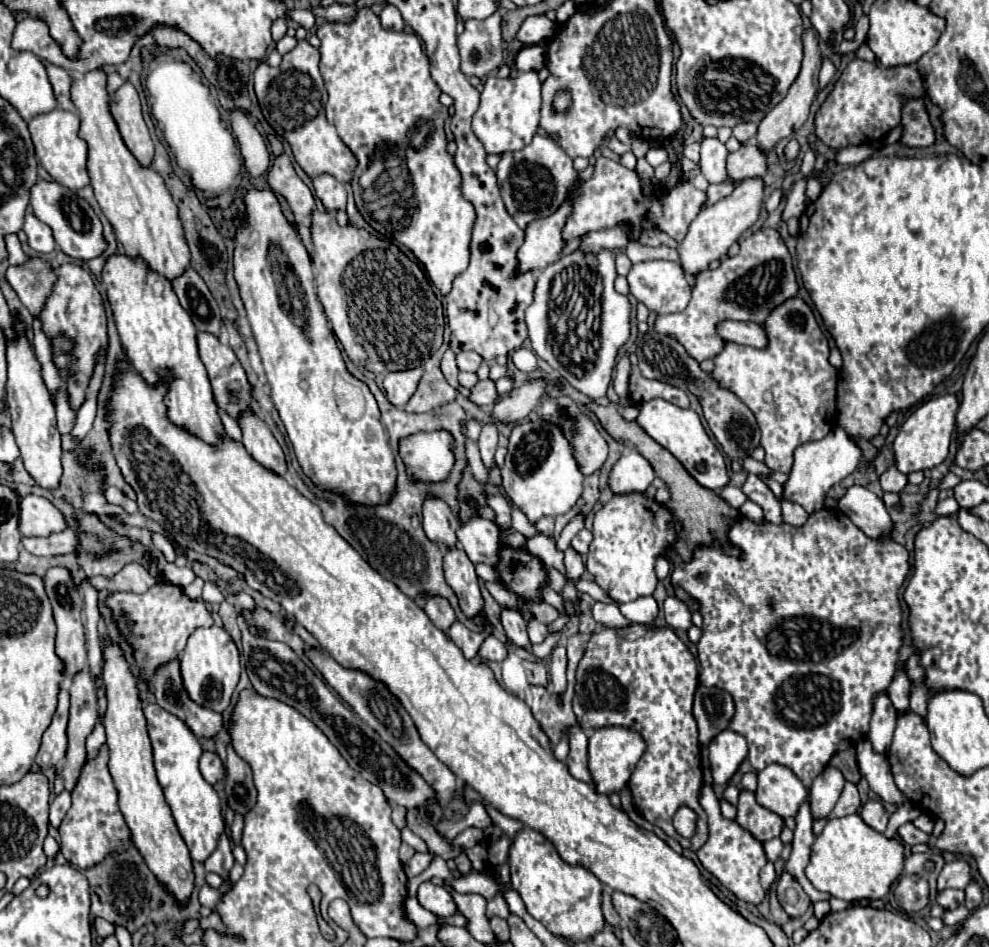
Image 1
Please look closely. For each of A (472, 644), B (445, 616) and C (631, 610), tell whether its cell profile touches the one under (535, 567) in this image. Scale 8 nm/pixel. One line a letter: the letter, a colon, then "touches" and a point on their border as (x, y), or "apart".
A: apart
B: apart
C: apart

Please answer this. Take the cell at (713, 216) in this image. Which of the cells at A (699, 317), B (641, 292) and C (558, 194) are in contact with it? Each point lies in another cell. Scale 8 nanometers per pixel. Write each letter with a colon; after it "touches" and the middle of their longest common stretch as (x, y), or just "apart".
A: touches (700, 272)
B: touches (683, 271)
C: touches (689, 224)

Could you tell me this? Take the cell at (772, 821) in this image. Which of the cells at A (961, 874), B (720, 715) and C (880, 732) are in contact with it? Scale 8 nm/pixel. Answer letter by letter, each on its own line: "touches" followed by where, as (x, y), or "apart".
A: apart
B: apart
C: apart

